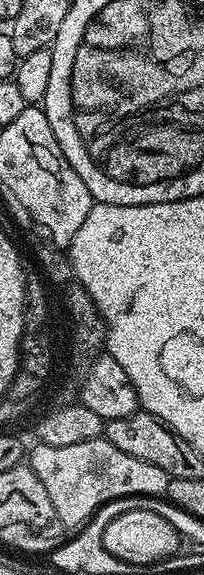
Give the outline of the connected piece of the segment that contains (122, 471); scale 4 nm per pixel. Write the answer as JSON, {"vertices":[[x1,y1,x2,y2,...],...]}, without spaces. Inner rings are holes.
{"vertices":[[97,437,68,447,48,447,35,444,35,449,28,453,30,469,44,483,52,507,67,530,74,531,86,524,103,505,109,501,119,501,122,497,162,497,166,492,170,476,136,455,127,455,110,441]]}

